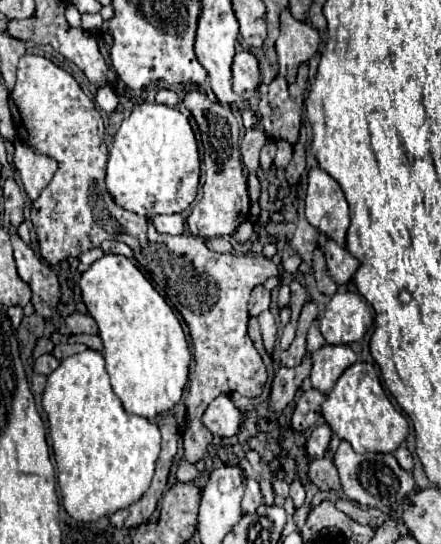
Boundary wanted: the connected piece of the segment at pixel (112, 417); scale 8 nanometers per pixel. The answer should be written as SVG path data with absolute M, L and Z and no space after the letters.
M85 349L61 361L47 379L43 409L49 417L63 507L73 519L97 521L141 499L153 477L161 433L149 419L127 415L111 389L99 351Z

